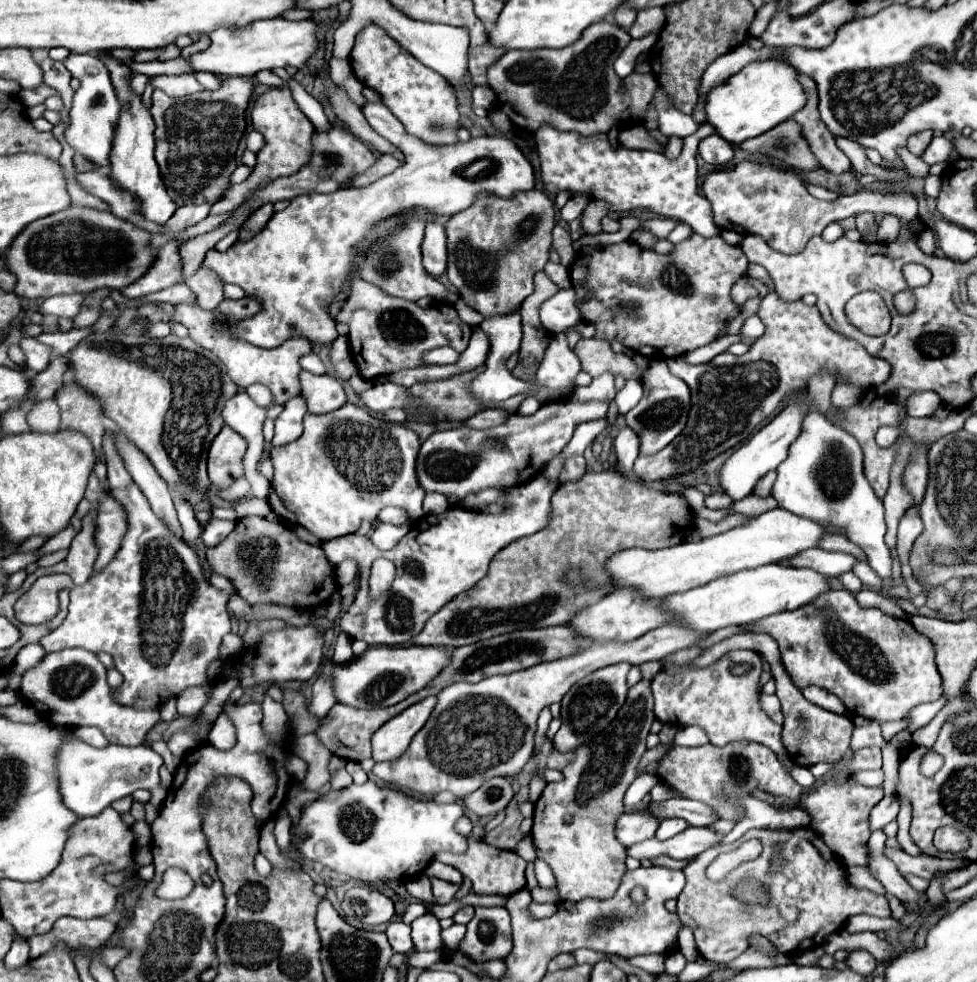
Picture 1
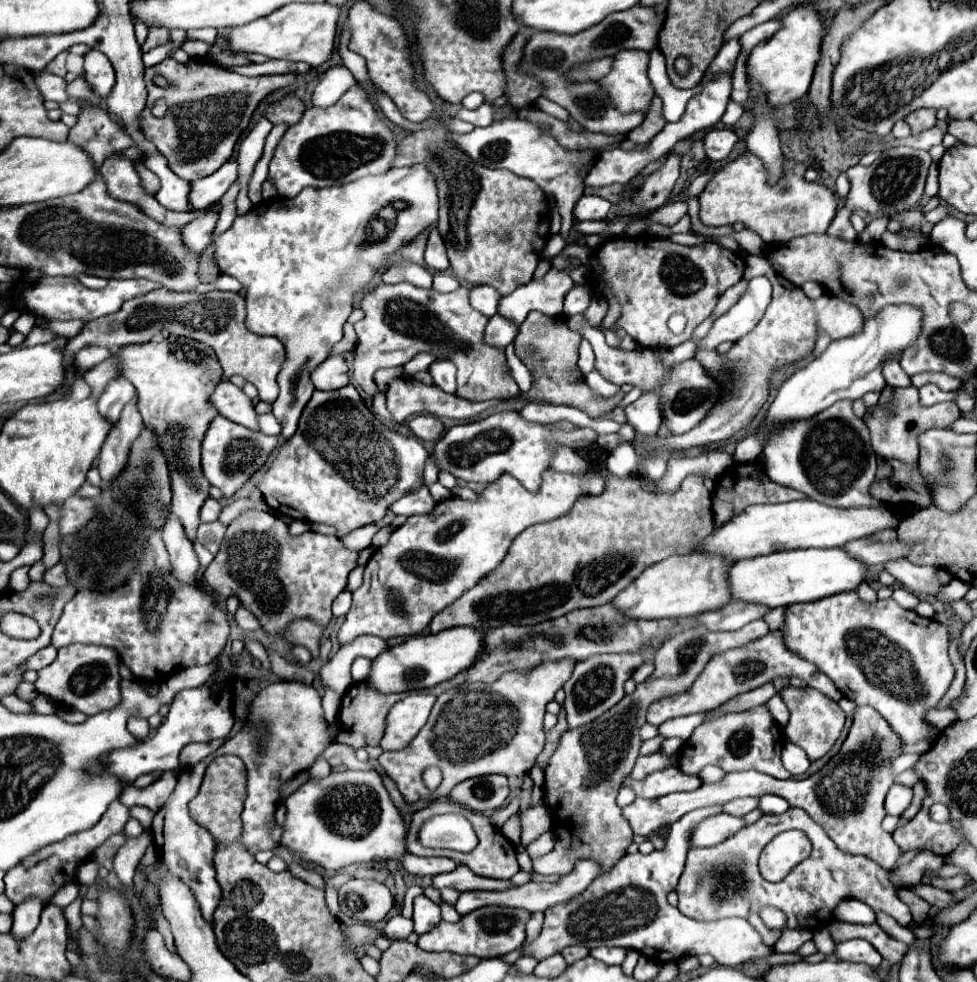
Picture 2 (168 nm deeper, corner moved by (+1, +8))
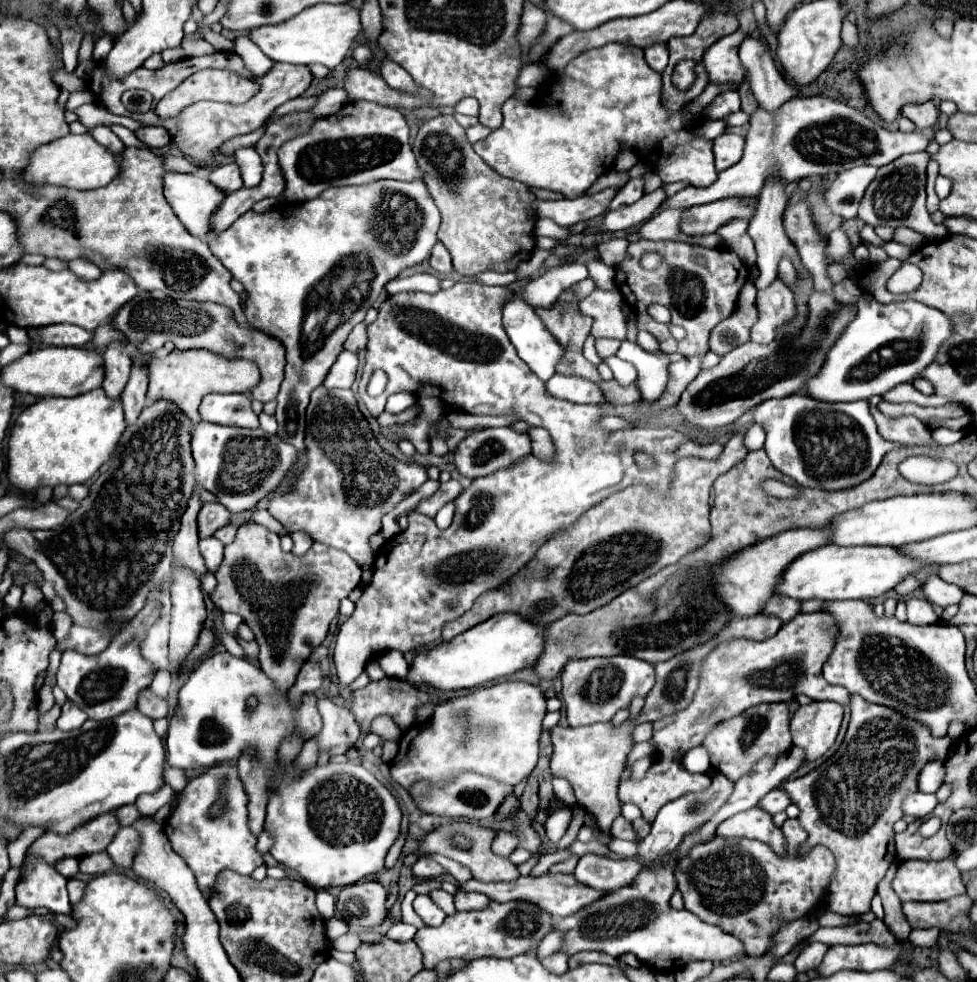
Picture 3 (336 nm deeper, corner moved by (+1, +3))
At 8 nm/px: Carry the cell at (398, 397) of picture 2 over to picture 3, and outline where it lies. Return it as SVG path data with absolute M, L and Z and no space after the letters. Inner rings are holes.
M554 375L546 383L546 391L552 393L556 399L568 399L574 403L594 403L602 405L604 395L600 387L592 381L580 379L580 377L564 377L564 375Z

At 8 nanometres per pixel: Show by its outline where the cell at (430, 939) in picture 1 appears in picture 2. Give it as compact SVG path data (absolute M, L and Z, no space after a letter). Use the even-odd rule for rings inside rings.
M416 896L414 900L414 932L416 934L424 934L428 930L432 930L442 918L440 918L440 906L436 902L432 902L430 898Z

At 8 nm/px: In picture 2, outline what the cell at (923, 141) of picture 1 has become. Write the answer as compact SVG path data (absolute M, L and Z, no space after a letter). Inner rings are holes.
M922 108L922 110L918 110L918 112L910 112L910 114L906 116L906 122L910 124L912 132L918 134L918 132L928 130L928 128L932 128L932 126L936 124L936 110L934 110L934 108L928 108L928 110Z

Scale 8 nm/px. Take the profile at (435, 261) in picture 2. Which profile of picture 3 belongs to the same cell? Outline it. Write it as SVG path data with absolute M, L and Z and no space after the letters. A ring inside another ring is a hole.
M436 243L430 255L430 267L438 273L450 273L452 271L452 261L448 249L444 249L442 243Z

